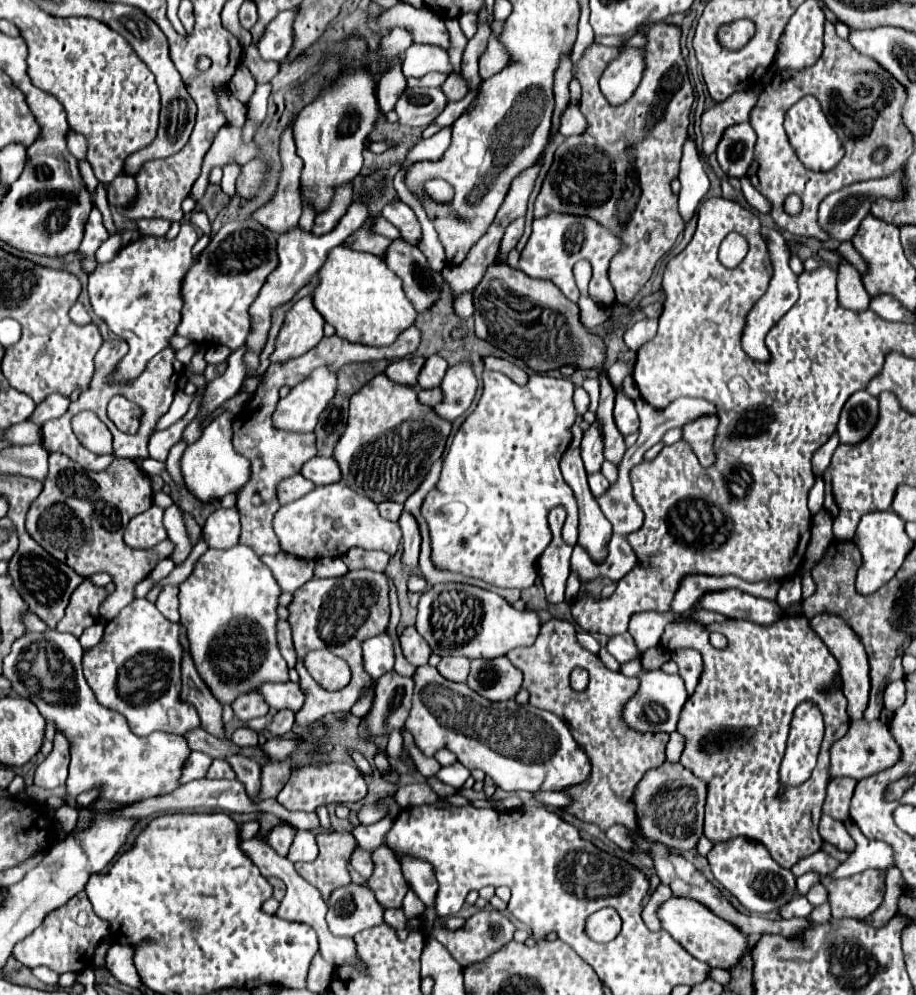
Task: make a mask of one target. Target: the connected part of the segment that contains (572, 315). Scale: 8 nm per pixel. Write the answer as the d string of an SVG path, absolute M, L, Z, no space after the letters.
M505 263L489 265L481 283L475 287L475 333L477 337L497 345L505 353L523 359L533 371L545 373L565 365L575 369L597 369L601 381L601 405L597 419L603 425L605 439L605 459L619 463L625 453L623 435L615 429L613 407L615 407L615 387L601 369L605 363L605 341L603 337L591 333L579 319L577 303L569 301L555 285L549 281L539 281L527 277L525 273L511 269Z

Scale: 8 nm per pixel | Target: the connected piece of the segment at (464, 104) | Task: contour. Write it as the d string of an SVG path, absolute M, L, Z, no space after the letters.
M477 87L477 89L471 89L463 99L449 103L447 109L435 119L435 123L437 123L437 125L443 125L443 127L451 127L451 123L453 123L457 117L461 117L461 113L475 101L477 93L479 93L479 87Z

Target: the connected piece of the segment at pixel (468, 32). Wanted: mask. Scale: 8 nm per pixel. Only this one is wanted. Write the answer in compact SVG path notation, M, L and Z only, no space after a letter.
M465 13L463 17L459 17L459 25L461 25L465 37L471 39L477 33L477 13Z

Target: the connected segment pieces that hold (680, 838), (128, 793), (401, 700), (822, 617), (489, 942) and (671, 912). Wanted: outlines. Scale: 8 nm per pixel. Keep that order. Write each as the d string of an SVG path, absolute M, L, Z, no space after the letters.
M665 761L651 769L635 791L635 805L639 817L639 831L651 841L665 843L675 851L689 851L703 835L703 809L707 797L707 783L695 777L681 763Z
M47 631L47 633L27 633L25 637L21 637L19 641L15 641L15 645L13 645L13 649L11 649L11 653L5 657L5 661L3 661L3 675L7 677L7 679L11 679L11 683L13 683L13 691L17 693L17 695L21 695L21 697L27 697L27 699L31 699L37 707L39 707L39 713L45 717L45 721L47 723L55 723L57 725L57 729L59 731L63 731L65 733L65 737L69 739L69 745L71 745L71 765L69 765L69 779L67 779L67 793L69 795L73 795L73 797L77 797L79 793L83 793L83 791L87 791L87 789L91 789L91 787L101 787L101 797L105 797L105 799L111 799L111 801L119 801L119 803L135 803L135 801L143 801L143 799L149 799L149 797L157 797L157 795L167 795L167 793L171 793L175 787L179 787L179 773L181 773L181 767L183 767L183 763L187 761L187 757L189 757L189 747L187 747L187 741L183 741L183 735L171 735L171 733L151 733L151 735L147 735L147 737L137 737L135 733L131 733L131 729L129 729L129 725L127 725L127 719L125 717L121 717L121 713L115 713L115 711L109 711L109 709L103 709L97 701L95 701L95 697L93 697L93 693L91 693L91 689L89 689L89 685L87 685L87 681L85 681L85 677L83 677L83 671L81 671L81 647L79 647L79 641L77 639L71 639L73 641L73 645L71 645L71 657L63 657L63 659L73 659L73 671L71 673L67 673L67 671L53 671L53 679L49 679L49 675L45 675L45 677L39 677L37 675L37 671L33 671L33 667L31 665L27 665L27 651L35 651L37 649L37 653L41 651L41 647L43 649L47 649L47 645L57 645L55 649L63 649L63 645L61 643L57 643L57 637L61 637L59 633L53 633L53 631Z
M395 671L385 673L375 681L373 709L367 715L367 729L371 735L389 735L393 729L401 729L411 711L415 681Z
M819 613L811 617L809 623L811 623L811 631L815 631L821 637L821 641L829 647L831 655L837 659L841 667L839 673L843 679L843 695L847 699L849 717L861 719L869 701L869 663L867 663L867 653L865 653L865 647L861 645L861 639L841 617L835 617L833 613Z
M481 909L475 915L471 915L461 929L455 929L455 931L451 931L445 925L441 925L439 921L435 921L435 925L431 927L429 937L441 941L441 945L445 945L449 949L449 953L453 955L453 959L465 969L465 967L469 967L473 963L481 963L481 961L489 959L495 951L499 951L505 943L509 943L513 939L515 931L517 931L515 925L503 913L499 913L495 909L491 909L491 911Z
M671 897L669 901L665 901L661 905L661 909L657 911L663 929L687 951L691 953L695 959L711 965L711 967L719 967L719 969L733 969L737 963L741 963L741 959L751 953L749 945L747 945L747 935L741 933L733 923L717 917L713 911L709 911L705 905L691 901L691 899L683 899L683 897Z

